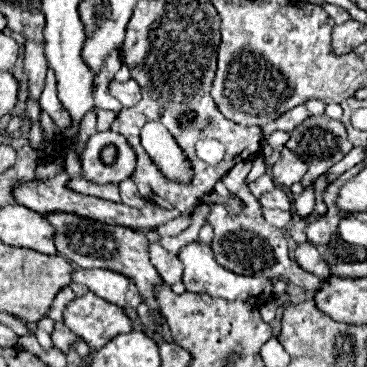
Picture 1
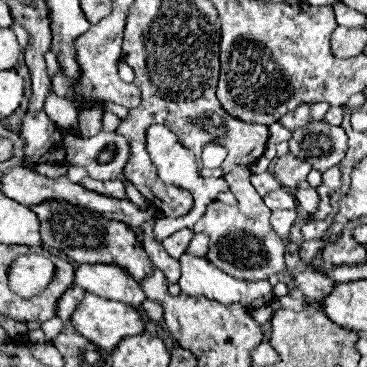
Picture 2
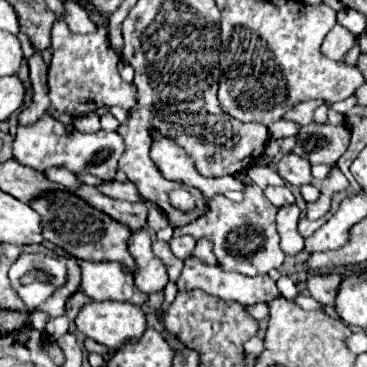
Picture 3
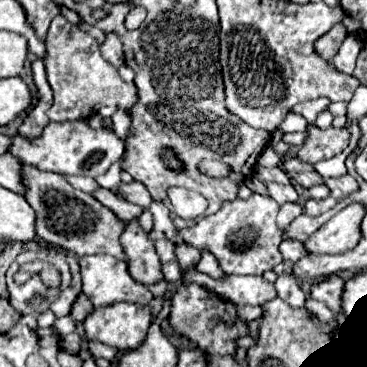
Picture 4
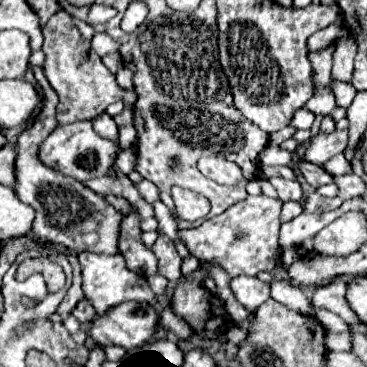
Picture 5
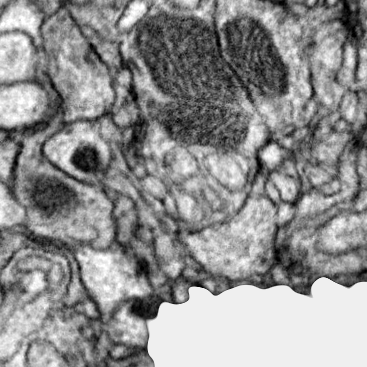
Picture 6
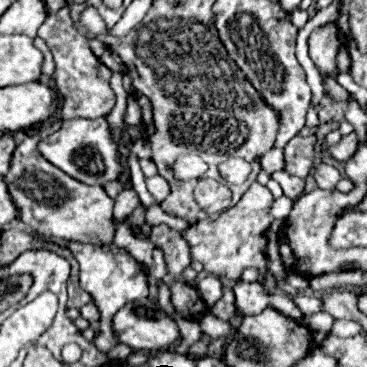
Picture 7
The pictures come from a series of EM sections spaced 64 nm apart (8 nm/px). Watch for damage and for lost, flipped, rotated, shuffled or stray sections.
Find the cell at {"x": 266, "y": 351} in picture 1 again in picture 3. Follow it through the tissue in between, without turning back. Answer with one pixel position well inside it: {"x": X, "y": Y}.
{"x": 255, "y": 347}

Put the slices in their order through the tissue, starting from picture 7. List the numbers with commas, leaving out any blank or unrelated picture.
7, 6, 5, 4, 3, 2, 1

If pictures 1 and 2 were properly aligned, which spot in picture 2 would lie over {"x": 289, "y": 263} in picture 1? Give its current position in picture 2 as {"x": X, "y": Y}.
{"x": 288, "y": 266}

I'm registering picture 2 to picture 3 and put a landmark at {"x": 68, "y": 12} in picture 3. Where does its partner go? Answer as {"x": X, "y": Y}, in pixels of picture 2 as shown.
{"x": 67, "y": 8}

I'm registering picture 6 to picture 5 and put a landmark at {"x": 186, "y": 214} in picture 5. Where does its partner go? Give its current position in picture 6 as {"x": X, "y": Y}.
{"x": 187, "y": 217}

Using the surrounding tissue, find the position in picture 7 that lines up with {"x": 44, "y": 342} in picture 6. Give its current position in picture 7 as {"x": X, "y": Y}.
{"x": 42, "y": 348}

